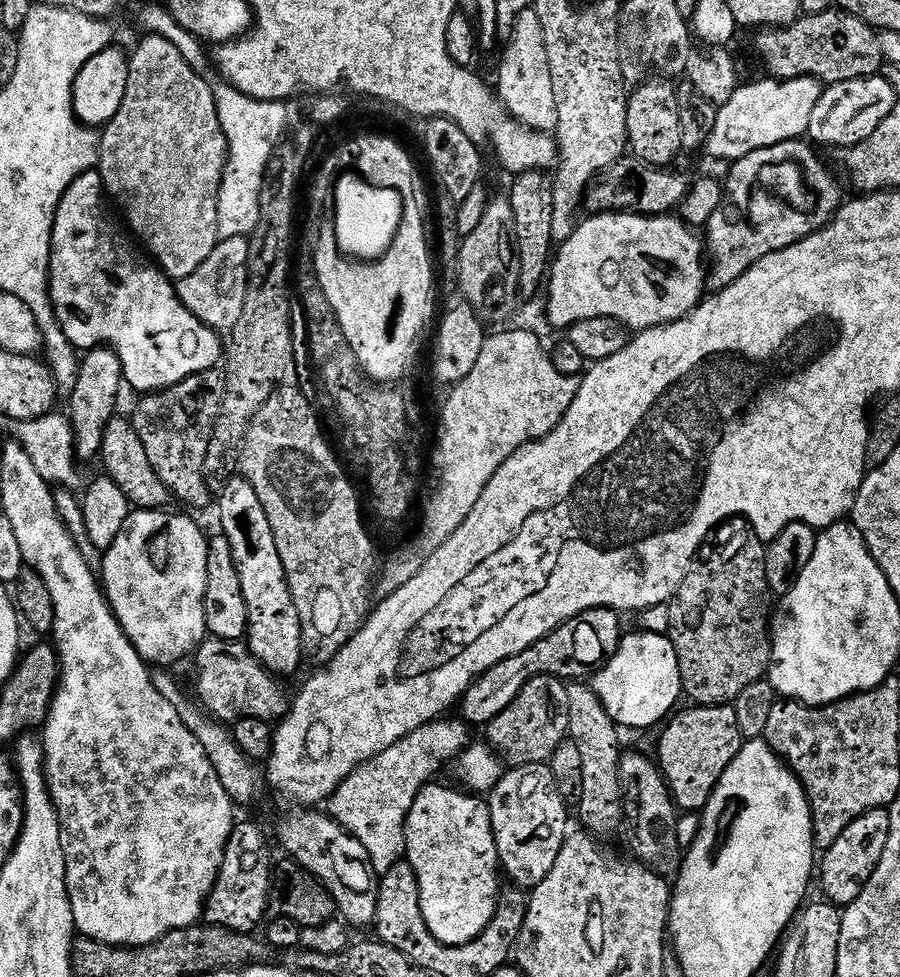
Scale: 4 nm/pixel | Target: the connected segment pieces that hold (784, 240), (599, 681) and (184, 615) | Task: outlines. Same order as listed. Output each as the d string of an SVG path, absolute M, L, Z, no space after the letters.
M803 139L778 142L778 146L766 146L746 154L746 158L735 161L728 172L728 181L723 181L724 197L720 199L718 210L710 218L706 229L706 256L710 261L710 284L719 290L738 282L754 262L794 246L802 238L814 234L828 225L836 211L840 209L840 184L836 176L816 157L817 149Z
M656 632L621 635L618 650L591 677L590 686L598 694L602 706L606 706L606 714L610 714L621 729L652 728L656 723L667 721L677 707L676 699L681 699L678 654L667 635L660 633L659 636Z
M129 511L122 534L102 556L102 587L108 605L149 666L172 666L168 664L188 655L189 659L208 636L204 599L209 537L190 517L172 511Z

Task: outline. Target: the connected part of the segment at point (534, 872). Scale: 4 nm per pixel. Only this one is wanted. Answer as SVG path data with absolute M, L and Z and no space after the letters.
M521 764L512 766L501 775L487 797L490 810L490 818L493 820L493 834L497 844L499 856L499 867L503 875L513 880L515 887L520 890L531 890L537 888L550 874L554 862L564 845L564 837L569 835L568 808L564 796L554 786L554 774L549 770L547 764Z

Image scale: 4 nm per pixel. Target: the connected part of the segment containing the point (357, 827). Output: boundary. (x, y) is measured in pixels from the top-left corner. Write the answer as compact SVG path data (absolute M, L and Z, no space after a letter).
M437 718L430 724L423 724L418 730L414 730L406 738L394 742L390 750L378 754L370 762L366 762L358 770L354 770L338 786L338 790L332 795L330 801L330 815L350 835L366 848L372 869L377 874L383 874L391 870L395 864L401 863L405 855L404 847L404 823L414 804L419 792L425 784L433 783L436 771L440 768L443 760L455 761L461 752L466 751L473 743L473 729L465 724L463 719L448 720L449 718Z

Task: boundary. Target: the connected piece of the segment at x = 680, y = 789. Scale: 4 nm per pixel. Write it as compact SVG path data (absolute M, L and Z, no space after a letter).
M710 704L707 706L688 706L685 712L677 711L663 725L664 733L660 736L660 758L658 767L668 785L677 809L685 813L699 813L710 802L726 766L738 758L738 750L744 745L745 738L739 730L737 715L732 706L727 704Z

